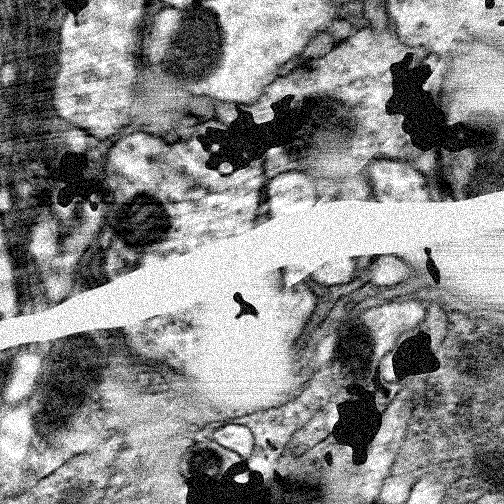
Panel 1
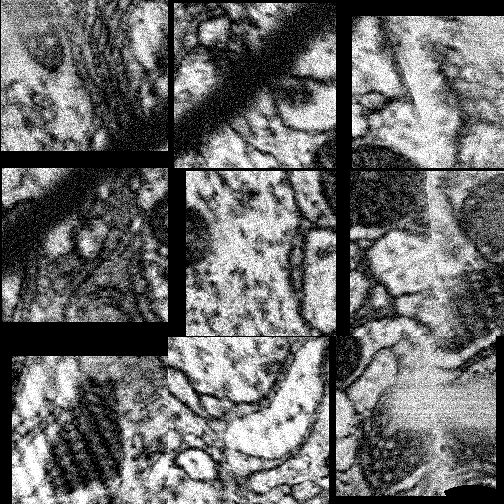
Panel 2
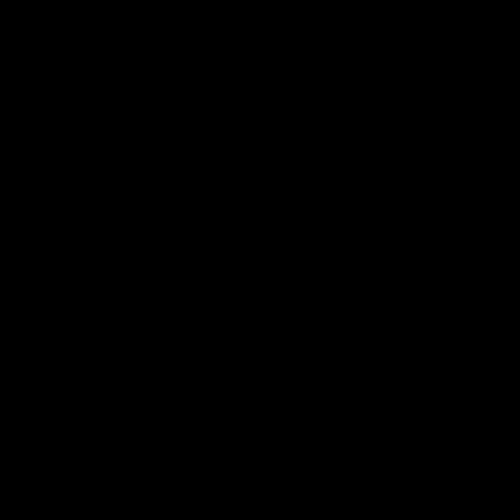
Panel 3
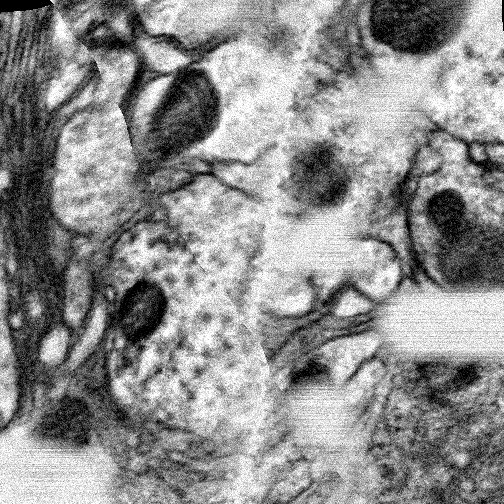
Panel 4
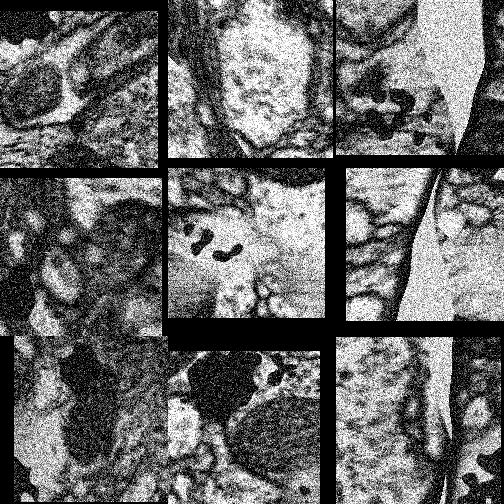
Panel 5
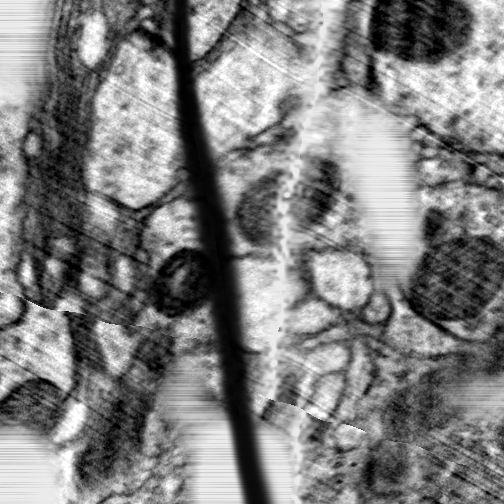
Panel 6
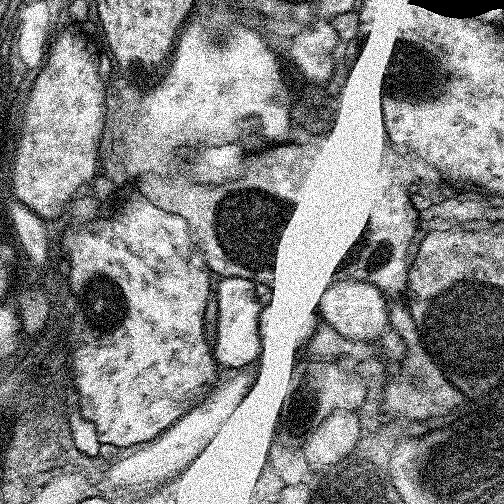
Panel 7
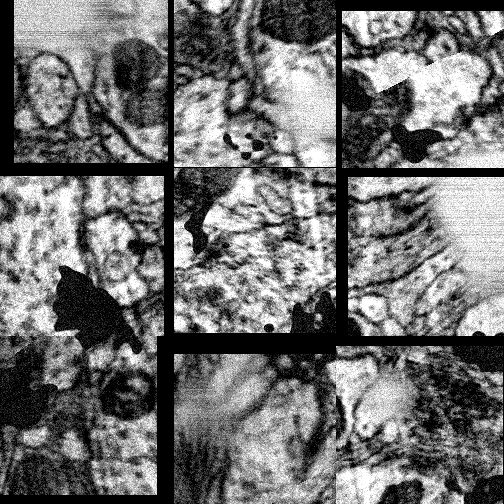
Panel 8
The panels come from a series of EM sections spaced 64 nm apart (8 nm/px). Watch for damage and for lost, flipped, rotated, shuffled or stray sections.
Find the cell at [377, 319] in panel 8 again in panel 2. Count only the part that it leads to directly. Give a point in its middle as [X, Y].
[197, 462]

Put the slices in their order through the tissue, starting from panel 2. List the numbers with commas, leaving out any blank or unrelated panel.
2, 7, 5, 6, 1, 4, 8

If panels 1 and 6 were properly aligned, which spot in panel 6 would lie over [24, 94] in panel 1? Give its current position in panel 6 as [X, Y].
[48, 164]

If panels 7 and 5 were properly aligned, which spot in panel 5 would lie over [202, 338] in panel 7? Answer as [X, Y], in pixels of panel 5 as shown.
[404, 429]

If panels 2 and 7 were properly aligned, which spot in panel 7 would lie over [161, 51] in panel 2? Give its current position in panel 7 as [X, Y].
[44, 47]

